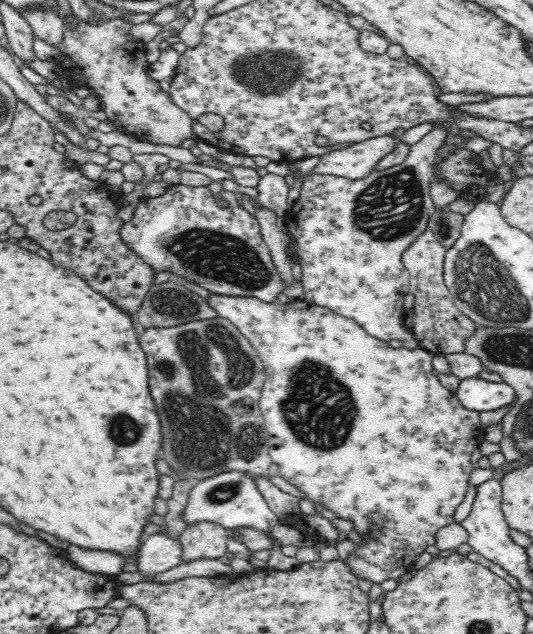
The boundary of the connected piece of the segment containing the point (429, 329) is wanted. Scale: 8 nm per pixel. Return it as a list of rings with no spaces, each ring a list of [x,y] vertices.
[[[428,229],[421,232],[402,252],[402,263],[410,276],[410,292],[416,297],[411,332],[420,347],[435,355],[462,352],[464,339],[472,336],[477,327],[477,324],[456,307],[457,302],[445,284],[443,266],[446,252],[447,248]]]

